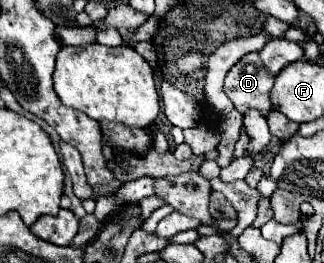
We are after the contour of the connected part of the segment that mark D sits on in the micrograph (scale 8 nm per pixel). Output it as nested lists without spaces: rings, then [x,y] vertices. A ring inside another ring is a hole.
[[[247,53],[227,73],[225,93],[239,113],[245,113],[247,109],[259,109],[263,115],[267,115],[271,109],[269,93],[275,77],[277,75],[265,69],[259,53]]]

